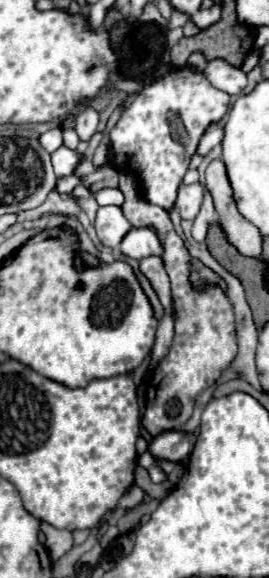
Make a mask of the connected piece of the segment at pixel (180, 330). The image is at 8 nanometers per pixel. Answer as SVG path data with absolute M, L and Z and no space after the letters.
M119 172L119 190L125 196L125 202L121 206L125 218L131 222L133 228L147 226L157 232L161 242L165 244L163 254L163 266L165 272L171 278L171 290L173 290L173 302L175 302L175 336L173 346L169 348L167 356L157 364L153 376L151 376L151 400L147 402L147 410L143 414L143 426L149 432L149 412L151 412L151 436L159 436L163 430L181 430L183 424L189 420L195 404L195 396L199 390L205 390L211 386L219 374L229 366L229 362L237 354L237 342L235 342L235 318L229 298L217 290L211 288L205 294L197 294L191 288L189 282L189 252L183 244L183 240L173 230L173 224L169 220L169 214L143 200L137 192L137 180L129 172Z

